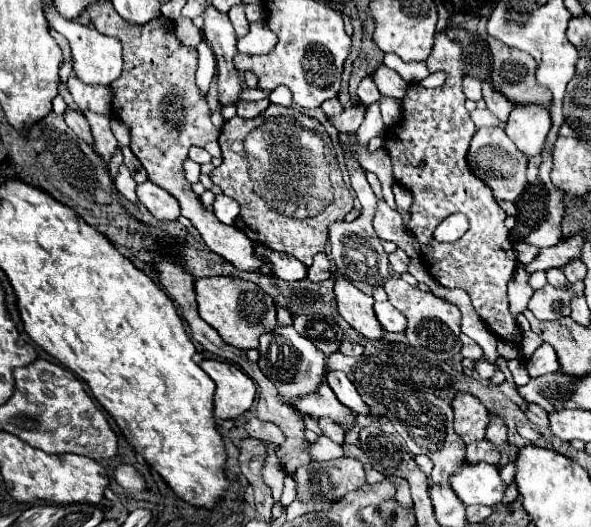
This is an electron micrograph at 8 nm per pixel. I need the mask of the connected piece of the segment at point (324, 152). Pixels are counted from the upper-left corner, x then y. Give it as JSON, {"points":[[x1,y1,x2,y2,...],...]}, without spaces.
{"points":[[271,103,253,119,229,119,221,129,219,145,223,163,215,167,209,177,225,195,241,205,235,225,245,231,253,243,295,255,309,267,313,255,325,249,329,225,343,221,353,209,353,197,341,179,323,125,295,107]]}

